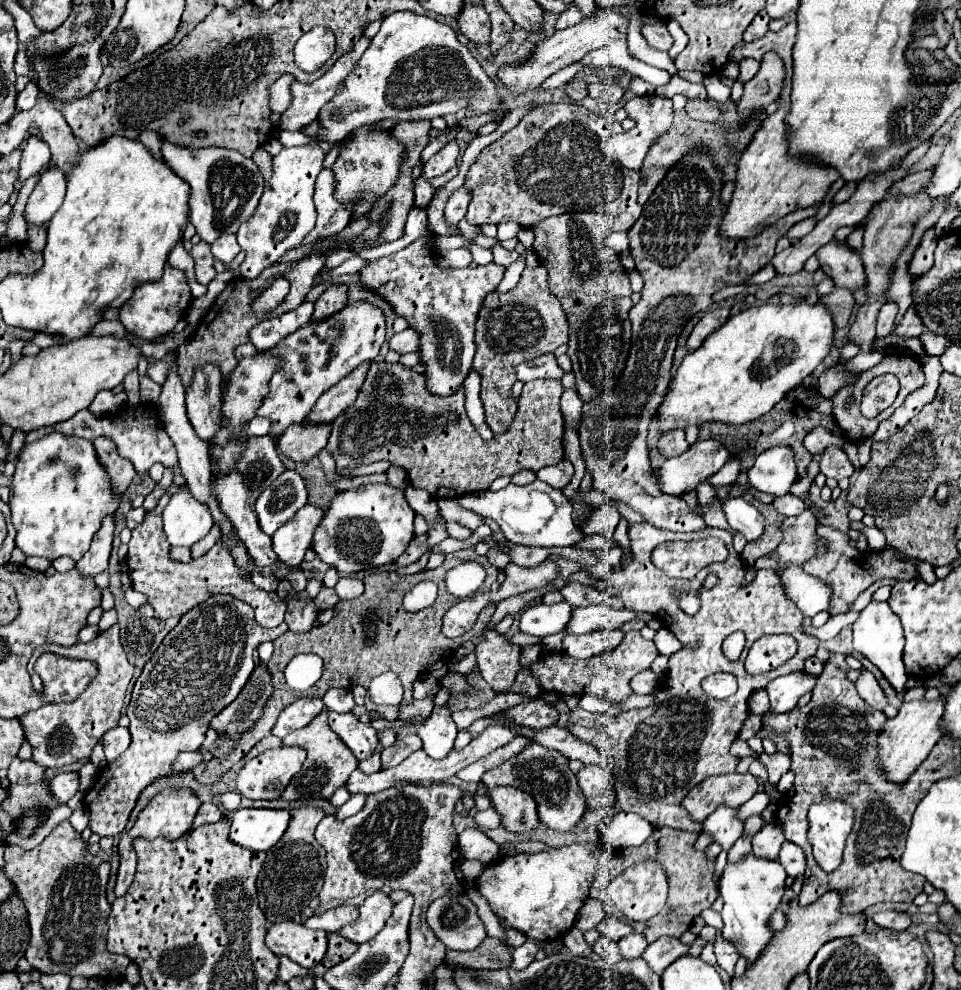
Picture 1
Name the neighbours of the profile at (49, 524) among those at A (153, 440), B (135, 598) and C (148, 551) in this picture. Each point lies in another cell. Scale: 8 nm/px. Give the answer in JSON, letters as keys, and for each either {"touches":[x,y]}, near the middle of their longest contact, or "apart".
{"A":{"touches":[63,435]},"B":"apart","C":"apart"}

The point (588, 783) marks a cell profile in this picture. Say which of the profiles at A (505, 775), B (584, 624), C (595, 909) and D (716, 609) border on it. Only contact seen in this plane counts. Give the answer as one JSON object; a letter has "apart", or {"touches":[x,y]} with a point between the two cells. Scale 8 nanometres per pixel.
{"A":{"touches":[581,790]},"B":"apart","C":"apart","D":{"touches":[613,784]}}

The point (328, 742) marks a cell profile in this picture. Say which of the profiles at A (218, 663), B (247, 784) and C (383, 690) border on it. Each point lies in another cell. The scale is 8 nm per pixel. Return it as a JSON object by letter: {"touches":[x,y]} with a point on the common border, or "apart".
{"A":"apart","B":{"touches":[301,766]},"C":"apart"}

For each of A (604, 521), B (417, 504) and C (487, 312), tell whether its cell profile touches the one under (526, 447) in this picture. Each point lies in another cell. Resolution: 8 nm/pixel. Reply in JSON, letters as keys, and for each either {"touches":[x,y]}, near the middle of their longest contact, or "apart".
{"A":"apart","B":{"touches":[423,489]},"C":{"touches":[511,422]}}

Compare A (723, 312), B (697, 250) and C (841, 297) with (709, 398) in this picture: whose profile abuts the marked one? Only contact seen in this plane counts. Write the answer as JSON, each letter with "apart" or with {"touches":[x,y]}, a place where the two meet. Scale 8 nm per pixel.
{"A":{"touches":[710,333]},"B":{"touches":[663,397]},"C":{"touches":[829,313]}}

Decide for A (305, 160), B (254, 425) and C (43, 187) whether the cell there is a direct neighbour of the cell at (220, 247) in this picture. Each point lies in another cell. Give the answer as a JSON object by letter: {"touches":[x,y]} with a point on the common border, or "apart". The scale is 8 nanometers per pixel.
{"A":{"touches":[237,242]},"B":"apart","C":"apart"}

